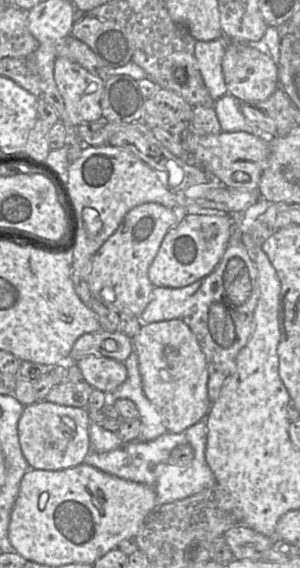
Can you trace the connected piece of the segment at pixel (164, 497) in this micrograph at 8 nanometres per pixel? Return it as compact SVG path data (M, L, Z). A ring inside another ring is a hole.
M205 420L199 421L182 433L166 433L151 441L124 443L118 449L97 453L90 451L84 463L118 478L146 484L156 493L156 506L168 504L195 495L215 485L214 474L205 458L207 426ZM189 443L194 451L192 461L187 466L169 464L173 448Z

